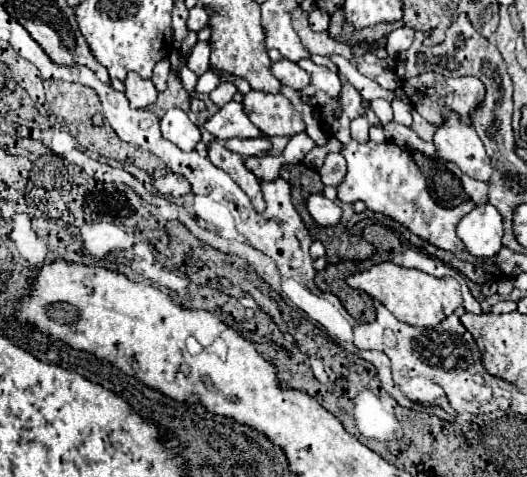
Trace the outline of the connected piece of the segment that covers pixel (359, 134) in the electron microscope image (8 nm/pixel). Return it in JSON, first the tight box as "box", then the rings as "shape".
{"box":[350,115,370,143],"shape":[[[364,115],[358,117],[358,119],[354,119],[352,125],[350,125],[350,133],[352,133],[352,137],[358,143],[366,143],[368,141],[368,129],[370,129],[370,123],[368,123],[368,119]]]}

